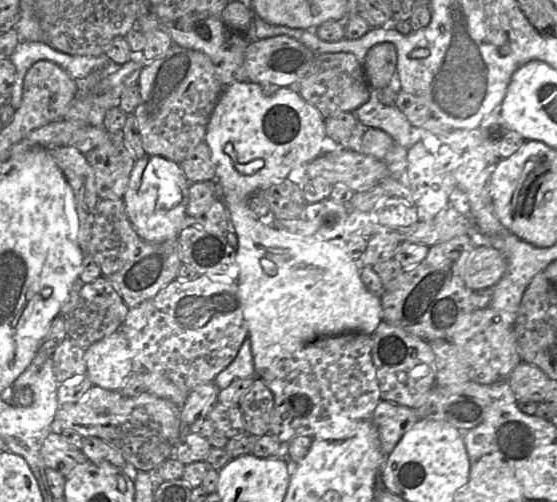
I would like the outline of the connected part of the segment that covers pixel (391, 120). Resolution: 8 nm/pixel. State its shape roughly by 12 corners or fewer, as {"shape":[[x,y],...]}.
{"shape":[[372,88],[353,114],[361,124],[387,133],[407,150],[427,131],[413,127]]}

